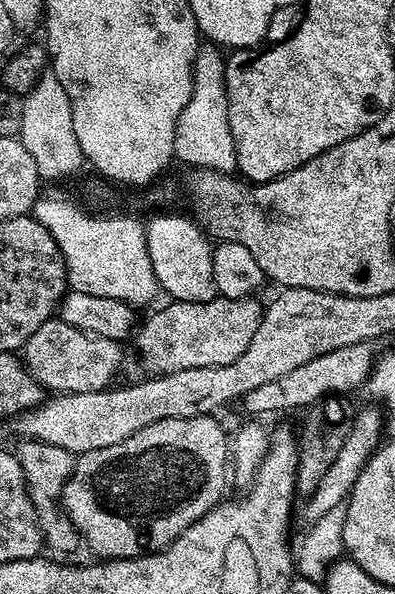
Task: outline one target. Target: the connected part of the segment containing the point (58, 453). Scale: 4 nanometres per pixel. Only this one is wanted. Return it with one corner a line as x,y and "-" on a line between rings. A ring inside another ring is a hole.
24,440
19,444
21,445
20,450
18,449
20,467
24,473
28,495
36,509
43,545
47,549
49,546
53,550
51,553
56,556
72,554
76,549
81,549
82,539
79,532
74,528
70,516
64,511
62,499
64,486
72,474
74,456
70,452
66,452
66,448
58,448
58,444
46,444
45,442
31,440

